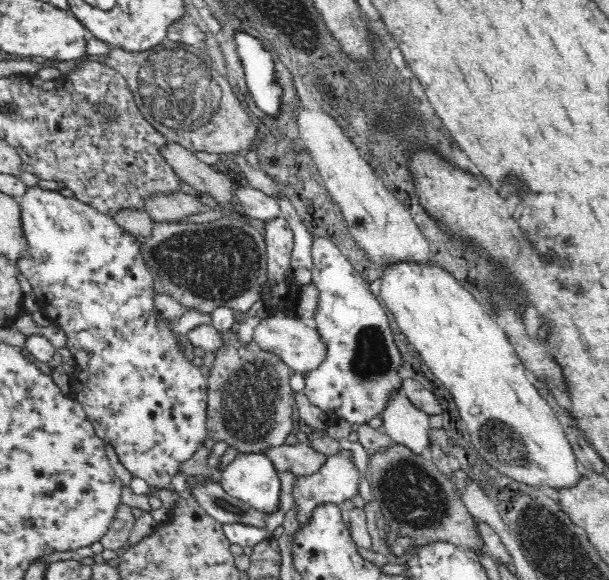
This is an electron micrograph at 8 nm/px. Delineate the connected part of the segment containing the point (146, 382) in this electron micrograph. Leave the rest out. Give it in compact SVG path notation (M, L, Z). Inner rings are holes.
M38 184L30 186L24 195L18 200L22 222L22 231L26 236L27 253L16 261L18 271L29 281L33 294L42 313L54 325L58 326L67 337L67 347L76 358L75 371L71 375L72 385L70 391L86 413L87 419L92 423L97 437L102 438L104 443L114 447L118 459L132 477L141 477L148 486L156 486L159 489L172 489L172 477L180 473L181 465L189 460L196 450L204 445L207 438L207 379L202 376L201 369L185 357L185 353L178 347L176 337L169 328L169 323L162 317L154 306L154 275L150 267L145 263L140 253L140 240L134 234L122 229L113 217L100 213L97 209L78 200L77 196L65 197L59 190L42 189Z

